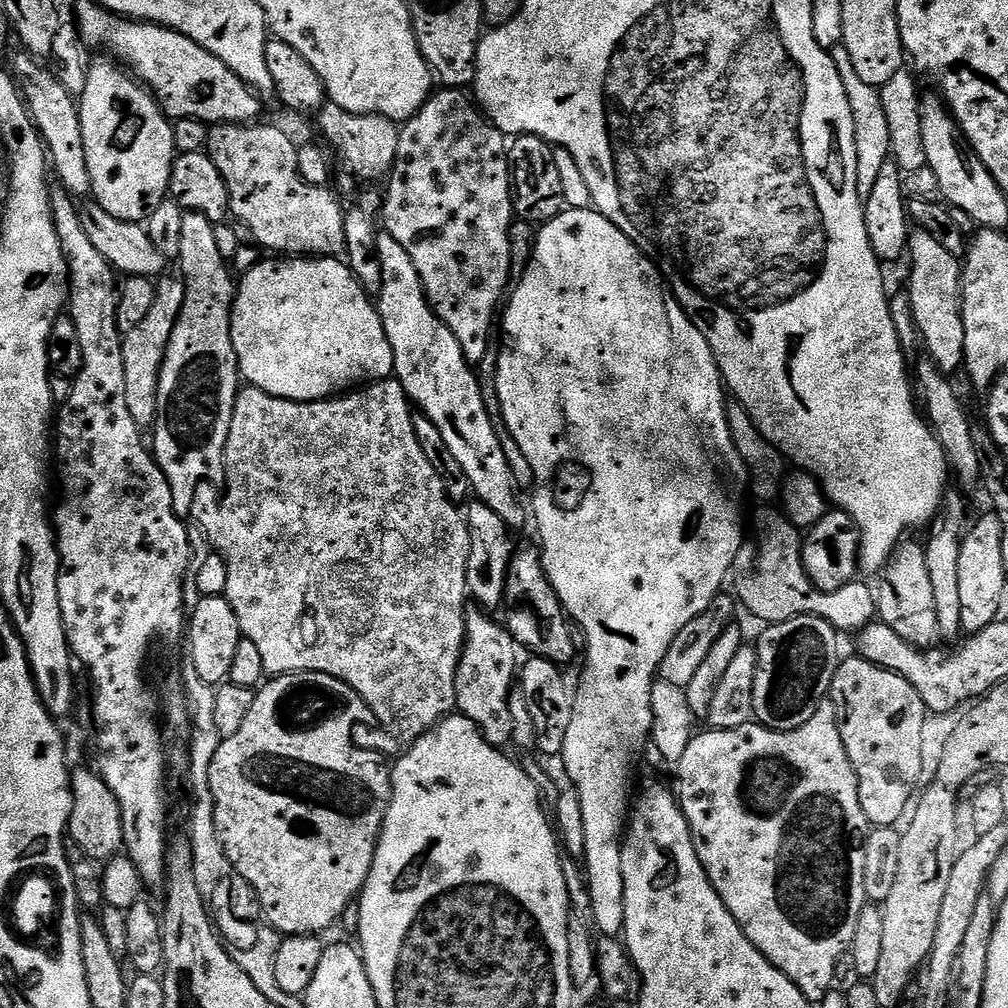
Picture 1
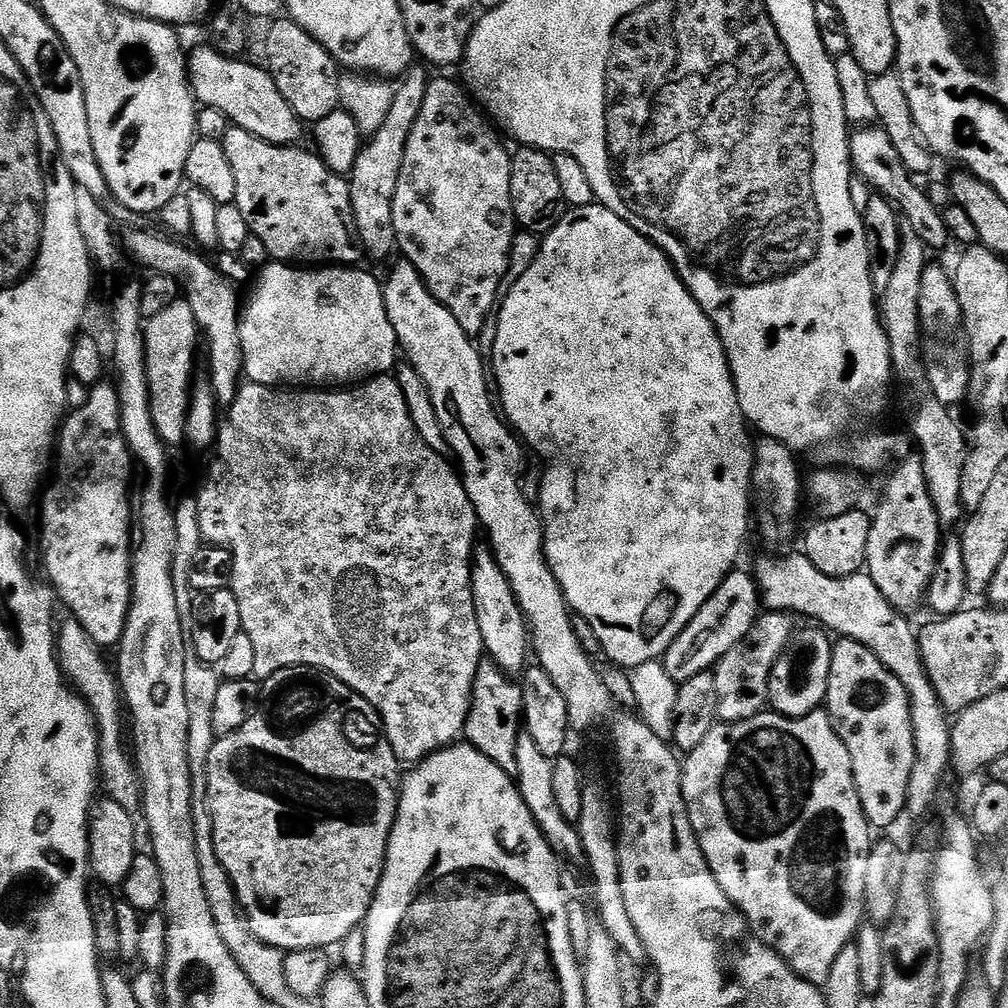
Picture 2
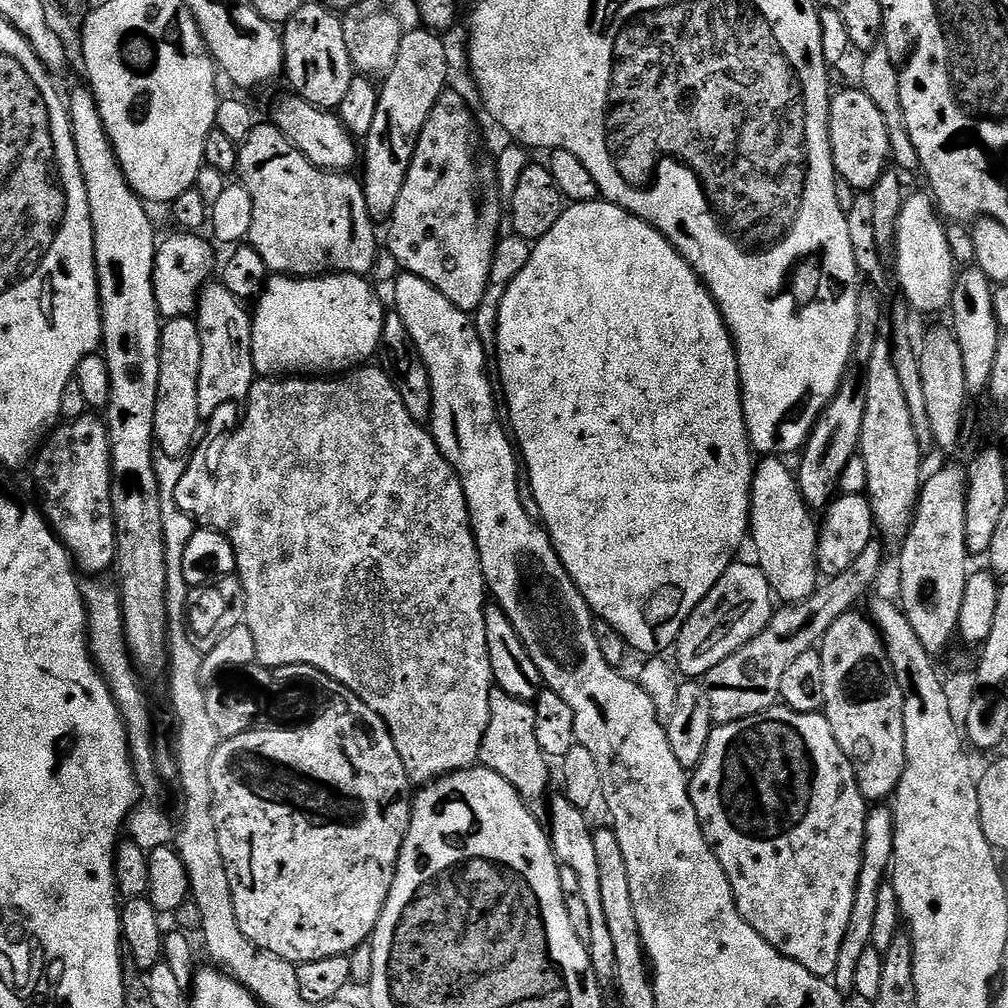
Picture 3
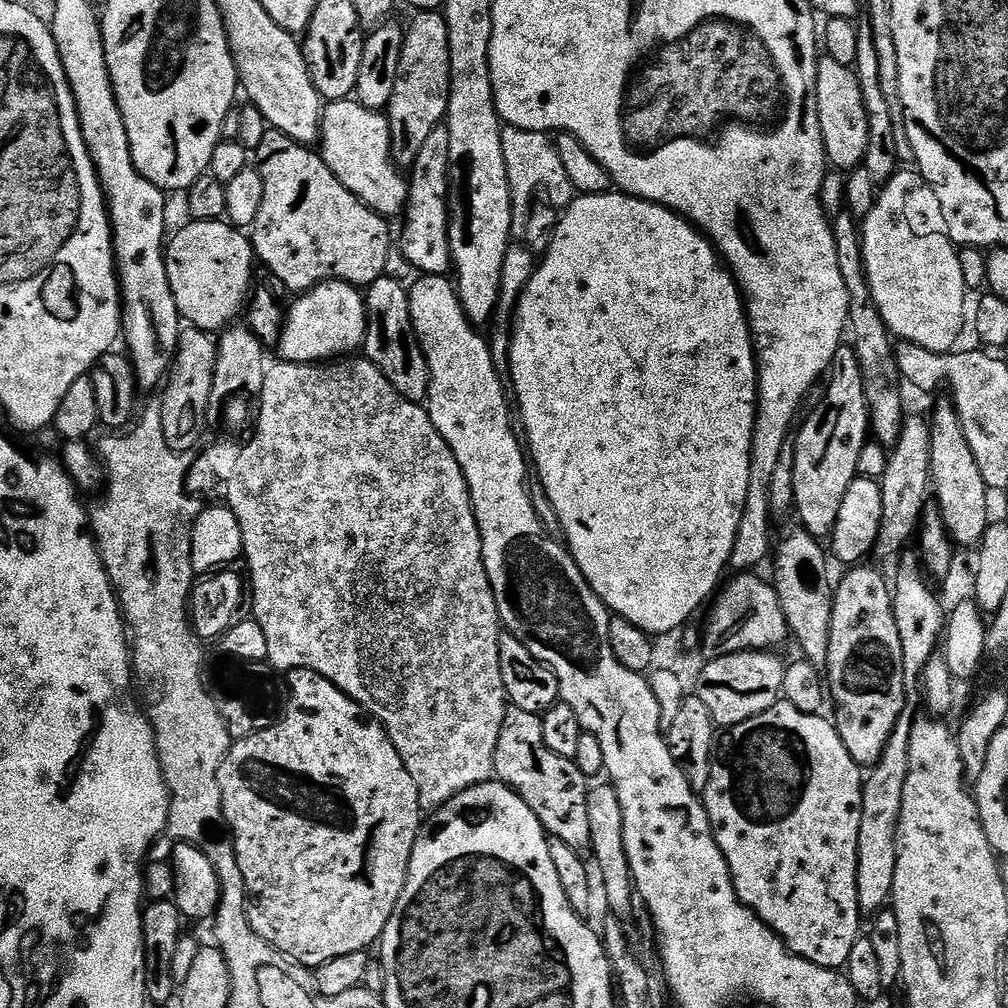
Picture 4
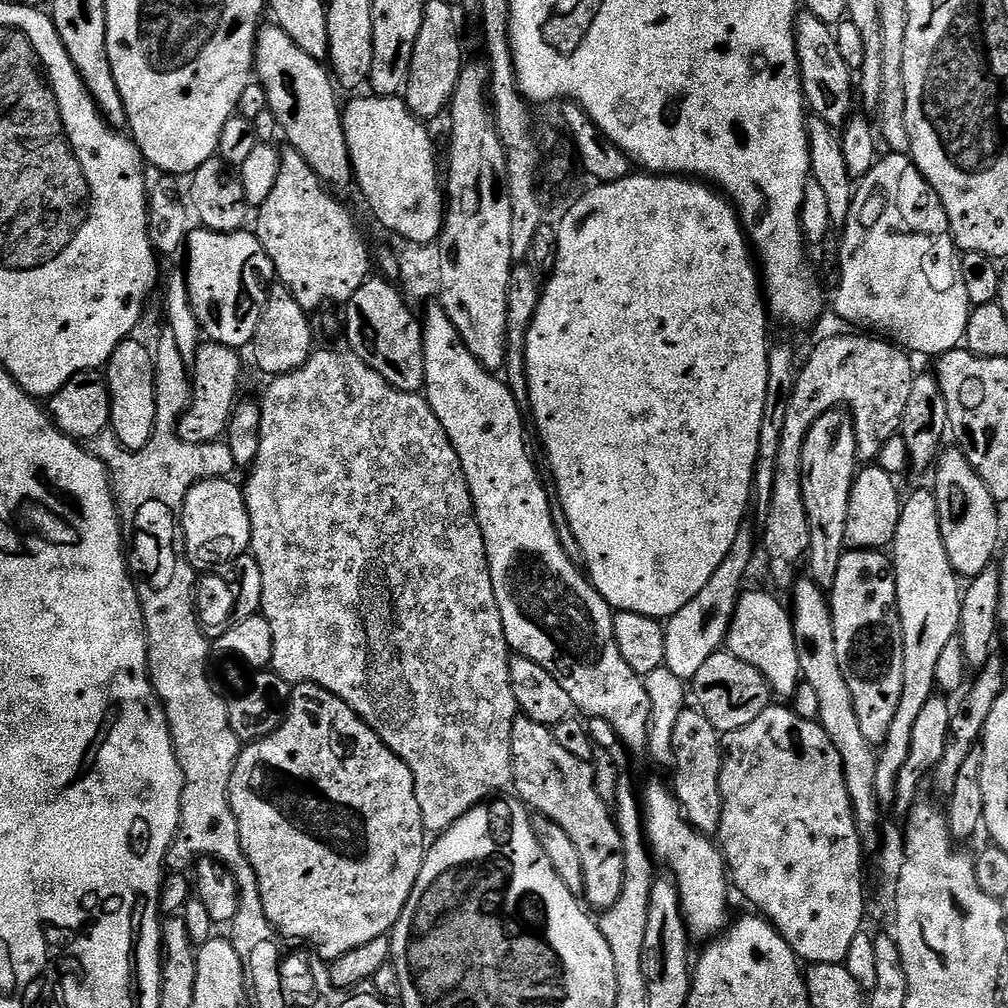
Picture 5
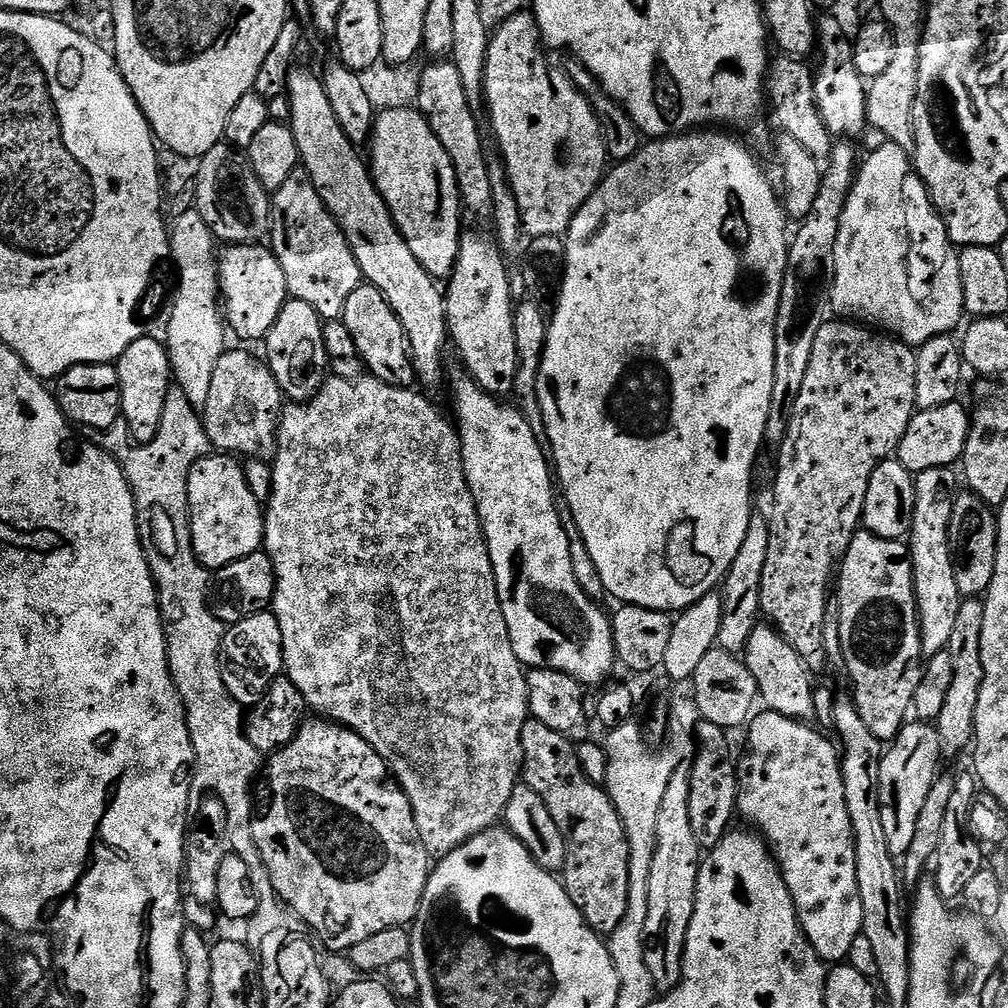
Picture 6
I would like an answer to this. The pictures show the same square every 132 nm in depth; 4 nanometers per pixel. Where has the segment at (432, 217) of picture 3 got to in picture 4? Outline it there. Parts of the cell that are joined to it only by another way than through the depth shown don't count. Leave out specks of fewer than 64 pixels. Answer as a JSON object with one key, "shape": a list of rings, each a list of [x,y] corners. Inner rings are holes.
{"shape":[[[441,126],[426,138],[422,150],[418,150],[418,158],[412,163],[410,169],[410,195],[408,206],[402,213],[404,229],[398,232],[398,252],[401,252],[414,267],[417,273],[426,276],[448,276],[453,271],[452,251],[450,250],[450,238],[448,237],[448,222],[450,219],[450,134],[447,127]]]}

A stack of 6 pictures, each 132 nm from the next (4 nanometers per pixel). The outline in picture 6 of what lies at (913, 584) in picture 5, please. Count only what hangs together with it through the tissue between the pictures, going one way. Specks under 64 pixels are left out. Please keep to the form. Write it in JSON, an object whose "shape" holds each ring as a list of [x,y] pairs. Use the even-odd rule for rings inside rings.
{"shape":[[[935,468],[915,473],[916,501],[914,502],[914,526],[910,537],[910,555],[914,570],[914,586],[916,587],[916,609],[920,614],[920,637],[925,657],[933,656],[947,649],[950,633],[954,631],[954,621],[958,618],[960,601],[958,581],[954,578],[954,562],[950,554],[950,514],[952,502],[958,495],[956,476],[952,468]]]}

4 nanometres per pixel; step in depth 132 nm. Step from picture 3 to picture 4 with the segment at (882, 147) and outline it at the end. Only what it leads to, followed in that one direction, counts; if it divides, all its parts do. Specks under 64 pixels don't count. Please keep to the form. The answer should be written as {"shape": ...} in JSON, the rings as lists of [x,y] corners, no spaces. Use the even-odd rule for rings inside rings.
{"shape":[[[825,55],[816,66],[814,99],[827,163],[843,170],[861,167],[866,154],[866,142],[870,142],[870,124],[866,122],[866,108],[855,71]]]}

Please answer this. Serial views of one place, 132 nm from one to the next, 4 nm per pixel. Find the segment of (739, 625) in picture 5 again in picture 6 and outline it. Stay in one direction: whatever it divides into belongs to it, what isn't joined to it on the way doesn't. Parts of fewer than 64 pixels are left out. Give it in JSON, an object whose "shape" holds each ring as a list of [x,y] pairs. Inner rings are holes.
{"shape":[[[757,623],[754,634],[750,634],[750,642],[745,646],[742,659],[754,674],[754,682],[758,682],[760,700],[771,711],[782,714],[791,720],[811,721],[814,717],[813,673],[807,664],[790,646],[790,642],[772,627],[771,623]]]}

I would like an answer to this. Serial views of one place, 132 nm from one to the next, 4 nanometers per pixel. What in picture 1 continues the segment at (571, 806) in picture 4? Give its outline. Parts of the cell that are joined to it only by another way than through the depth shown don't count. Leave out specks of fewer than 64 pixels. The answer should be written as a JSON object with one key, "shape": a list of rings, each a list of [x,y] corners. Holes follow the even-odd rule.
{"shape":[[[468,606],[464,609],[466,630],[464,631],[464,653],[460,656],[456,671],[456,708],[459,715],[470,718],[470,722],[474,722],[474,726],[482,734],[482,738],[490,742],[490,746],[504,750],[512,744],[512,735],[518,727],[510,718],[508,705],[508,698],[518,680],[518,660],[516,664],[518,645],[501,621],[499,624],[488,616],[491,615],[479,606]]]}

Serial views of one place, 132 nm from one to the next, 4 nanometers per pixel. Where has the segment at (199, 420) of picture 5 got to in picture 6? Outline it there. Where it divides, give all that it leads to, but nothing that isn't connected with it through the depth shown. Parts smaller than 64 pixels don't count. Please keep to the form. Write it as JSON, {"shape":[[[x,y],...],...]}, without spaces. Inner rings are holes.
{"shape":[[[226,350],[211,379],[210,396],[202,413],[204,429],[213,449],[221,453],[271,462],[276,458],[276,432],[285,407],[284,391],[261,357]]]}

